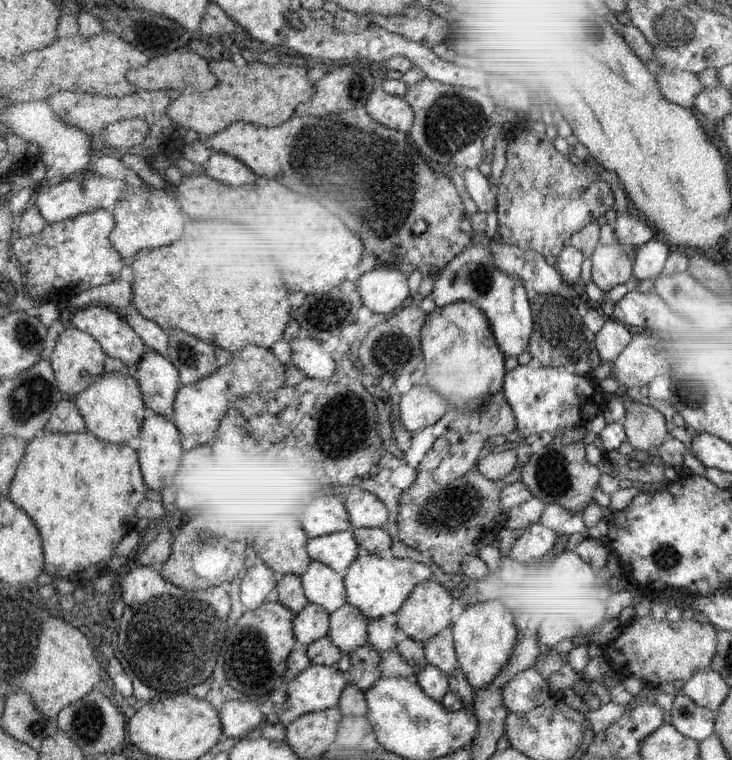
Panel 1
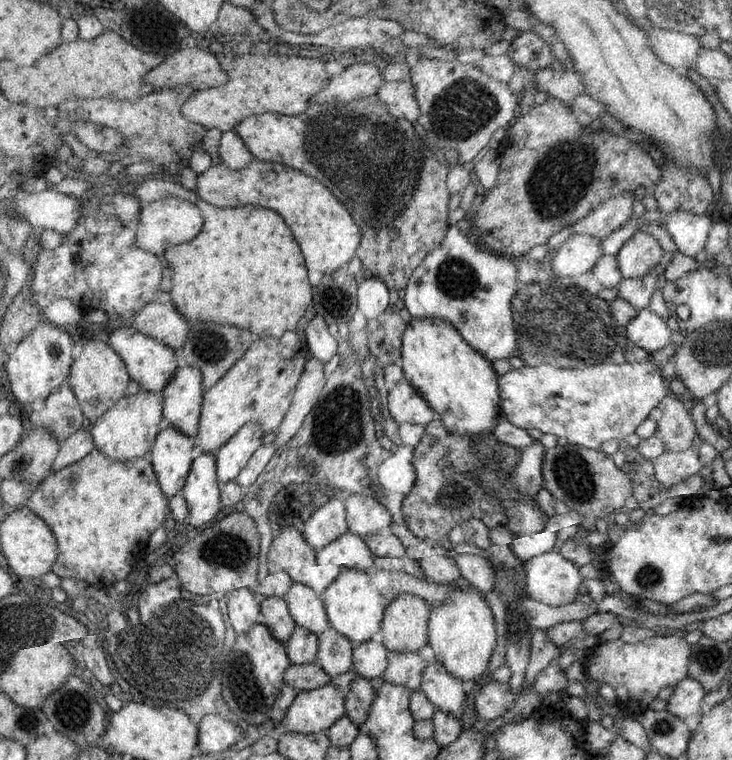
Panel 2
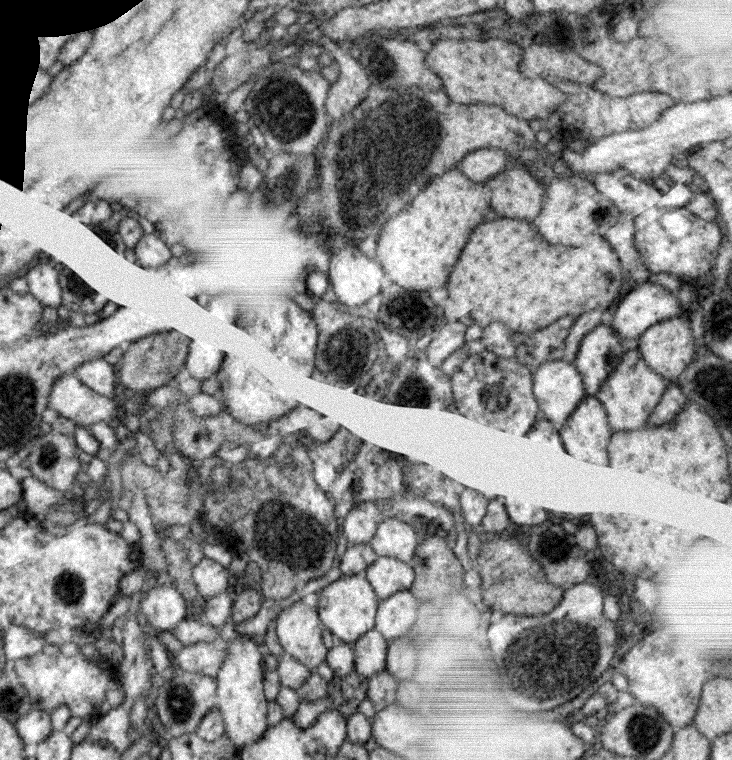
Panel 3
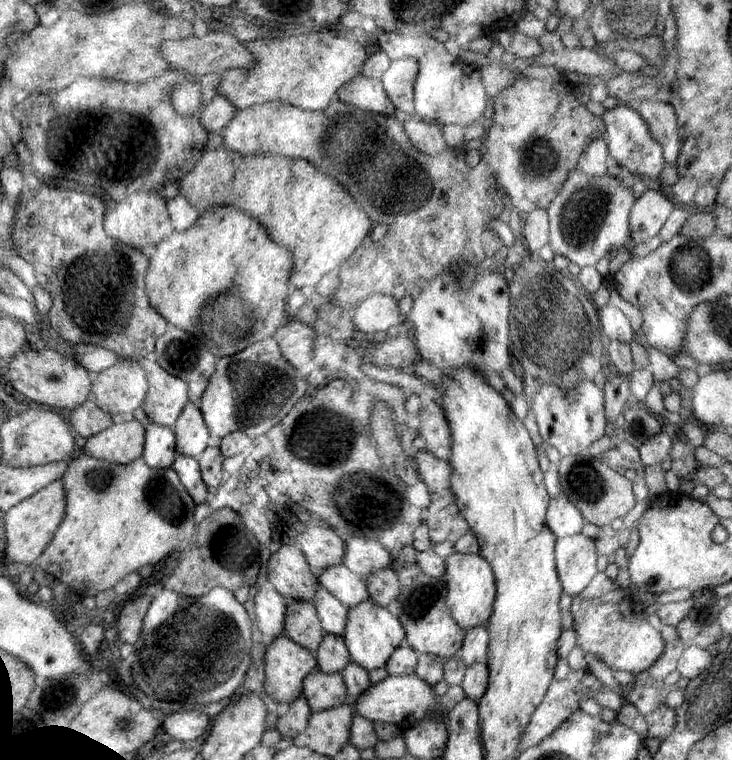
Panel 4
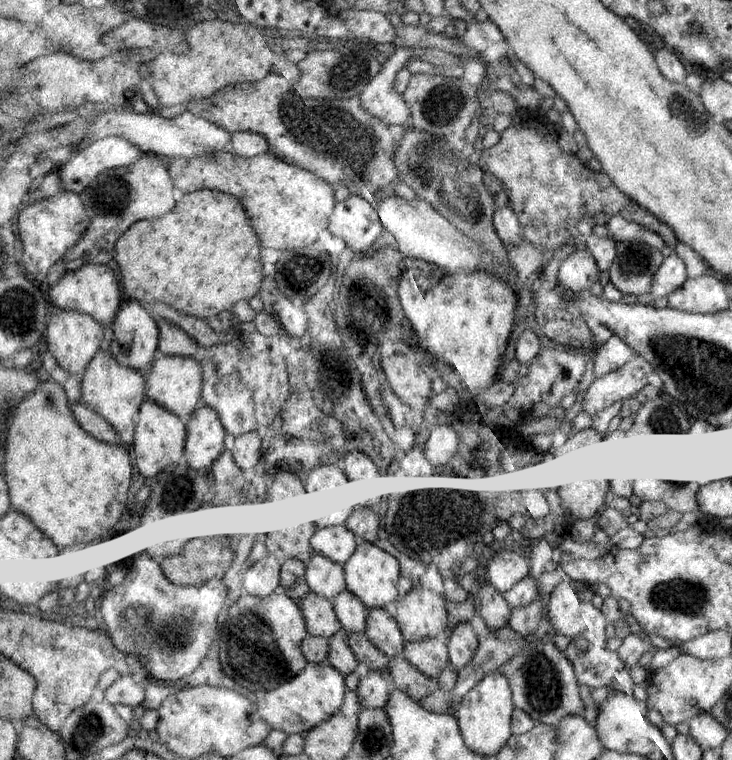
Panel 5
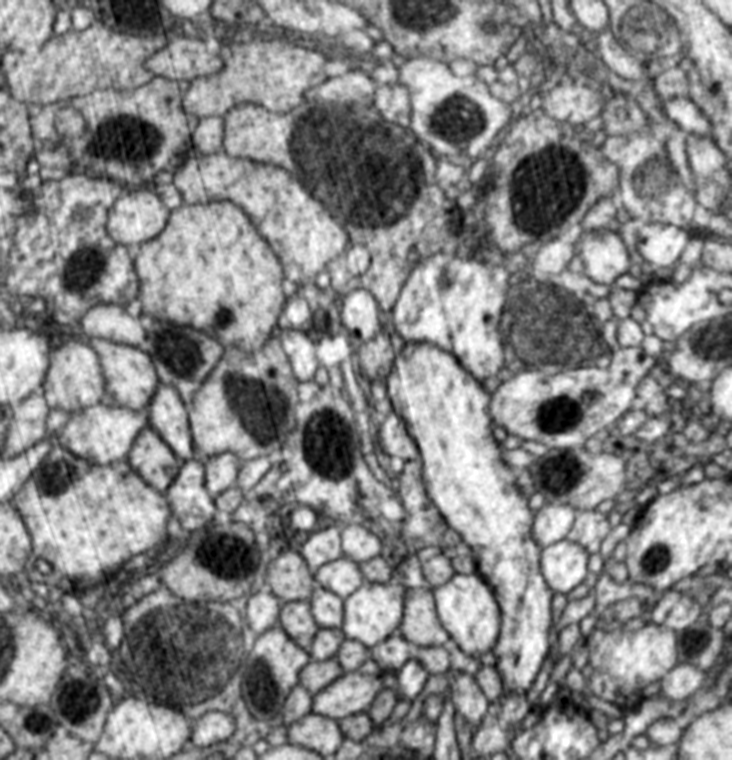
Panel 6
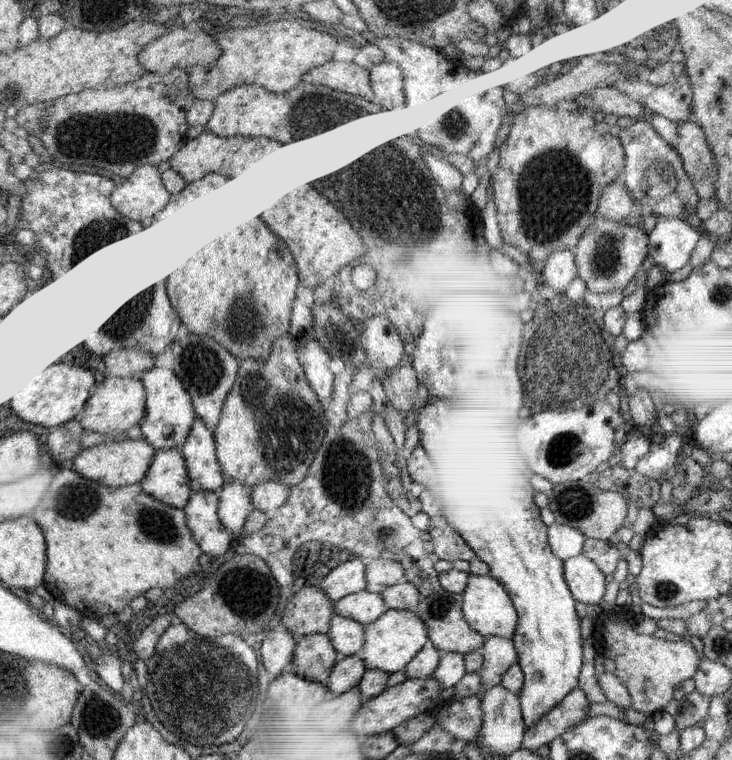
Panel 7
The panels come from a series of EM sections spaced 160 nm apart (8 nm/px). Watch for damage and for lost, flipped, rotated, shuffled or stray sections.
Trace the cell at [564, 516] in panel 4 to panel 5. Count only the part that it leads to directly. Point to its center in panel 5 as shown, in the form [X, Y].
[503, 569]

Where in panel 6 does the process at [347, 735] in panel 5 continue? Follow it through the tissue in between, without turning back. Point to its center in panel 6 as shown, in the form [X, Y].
[311, 732]

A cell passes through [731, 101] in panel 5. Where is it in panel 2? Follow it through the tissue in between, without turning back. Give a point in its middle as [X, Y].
[679, 51]

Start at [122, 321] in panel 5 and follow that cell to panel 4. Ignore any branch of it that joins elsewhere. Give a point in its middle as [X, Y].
[190, 433]

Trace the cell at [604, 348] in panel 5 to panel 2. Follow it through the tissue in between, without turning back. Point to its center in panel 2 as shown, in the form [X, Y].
[649, 333]

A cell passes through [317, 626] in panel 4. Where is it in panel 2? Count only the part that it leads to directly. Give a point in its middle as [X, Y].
[274, 612]

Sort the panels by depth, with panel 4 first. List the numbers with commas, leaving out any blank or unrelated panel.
4, 7, 6, 2, 1, 3, 5

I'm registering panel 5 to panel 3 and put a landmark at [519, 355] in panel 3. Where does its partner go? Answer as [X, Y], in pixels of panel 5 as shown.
[219, 338]

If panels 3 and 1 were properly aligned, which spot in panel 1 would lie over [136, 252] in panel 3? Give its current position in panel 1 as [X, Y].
[584, 266]

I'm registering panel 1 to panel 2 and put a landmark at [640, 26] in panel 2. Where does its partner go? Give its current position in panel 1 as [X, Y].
[623, 52]

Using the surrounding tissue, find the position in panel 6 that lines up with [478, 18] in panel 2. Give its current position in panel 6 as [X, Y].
[469, 37]

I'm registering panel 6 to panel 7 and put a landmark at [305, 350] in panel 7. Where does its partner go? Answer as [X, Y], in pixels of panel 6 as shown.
[293, 336]

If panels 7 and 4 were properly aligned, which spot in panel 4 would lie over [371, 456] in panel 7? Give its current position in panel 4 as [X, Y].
[354, 413]

